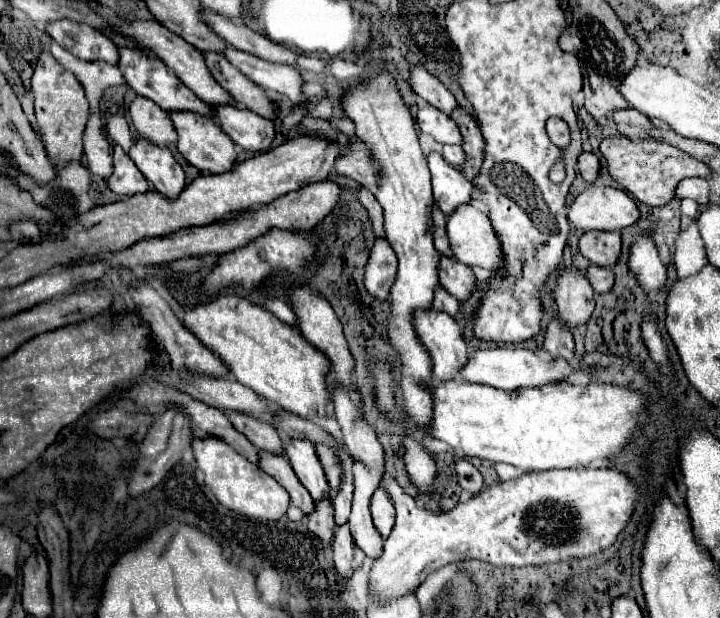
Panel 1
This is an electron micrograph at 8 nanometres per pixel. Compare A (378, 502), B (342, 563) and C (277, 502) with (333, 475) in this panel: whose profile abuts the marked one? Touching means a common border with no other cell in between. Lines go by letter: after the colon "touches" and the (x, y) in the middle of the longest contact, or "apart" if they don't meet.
A: apart
B: apart
C: apart

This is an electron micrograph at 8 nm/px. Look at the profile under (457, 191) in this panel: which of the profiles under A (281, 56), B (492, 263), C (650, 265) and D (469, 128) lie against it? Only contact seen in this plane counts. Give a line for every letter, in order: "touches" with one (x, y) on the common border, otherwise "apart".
A: apart
B: touches (456, 208)
C: apart
D: touches (467, 177)

